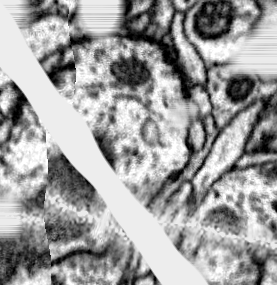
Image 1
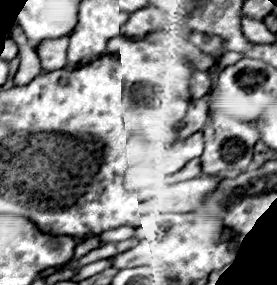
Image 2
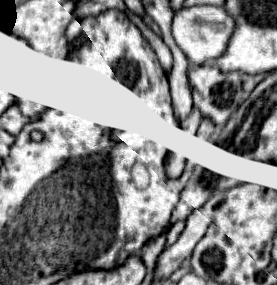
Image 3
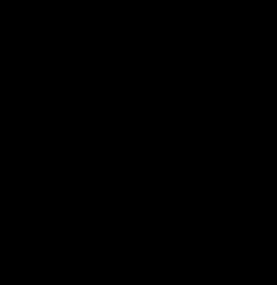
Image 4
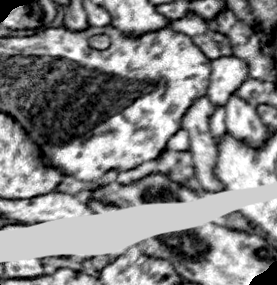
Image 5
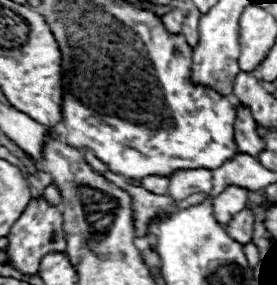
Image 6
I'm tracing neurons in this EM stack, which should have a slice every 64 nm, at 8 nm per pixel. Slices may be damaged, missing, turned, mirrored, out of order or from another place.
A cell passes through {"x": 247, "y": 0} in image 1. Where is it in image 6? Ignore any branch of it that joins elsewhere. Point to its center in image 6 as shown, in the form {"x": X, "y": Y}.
{"x": 232, "y": 200}

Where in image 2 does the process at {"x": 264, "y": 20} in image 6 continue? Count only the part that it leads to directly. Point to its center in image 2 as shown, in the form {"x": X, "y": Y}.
{"x": 101, "y": 18}

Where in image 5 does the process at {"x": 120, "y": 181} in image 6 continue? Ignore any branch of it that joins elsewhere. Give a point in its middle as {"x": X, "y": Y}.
{"x": 177, "y": 167}

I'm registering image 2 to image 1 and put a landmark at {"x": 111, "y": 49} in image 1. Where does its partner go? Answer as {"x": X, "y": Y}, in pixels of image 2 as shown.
{"x": 152, "y": 65}

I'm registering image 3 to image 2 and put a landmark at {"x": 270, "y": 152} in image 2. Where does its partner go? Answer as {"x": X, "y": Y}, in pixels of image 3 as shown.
{"x": 260, "y": 74}

